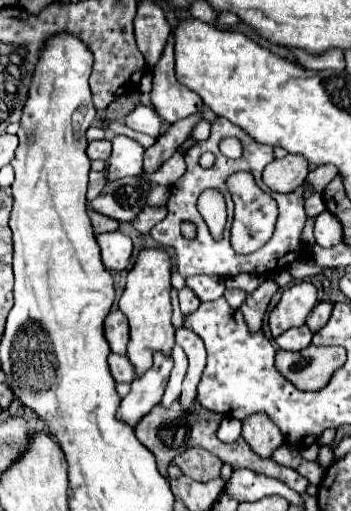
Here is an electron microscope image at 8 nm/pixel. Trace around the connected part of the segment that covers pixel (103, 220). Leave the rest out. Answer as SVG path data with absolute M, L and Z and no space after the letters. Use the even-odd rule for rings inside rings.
M88 209L88 213L90 213L92 227L94 227L94 229L102 229L102 231L94 231L96 235L100 235L100 233L106 233L106 231L116 231L116 229L118 229L118 225L120 225L116 219L110 219L110 217L106 217L106 215L94 213L92 209Z

